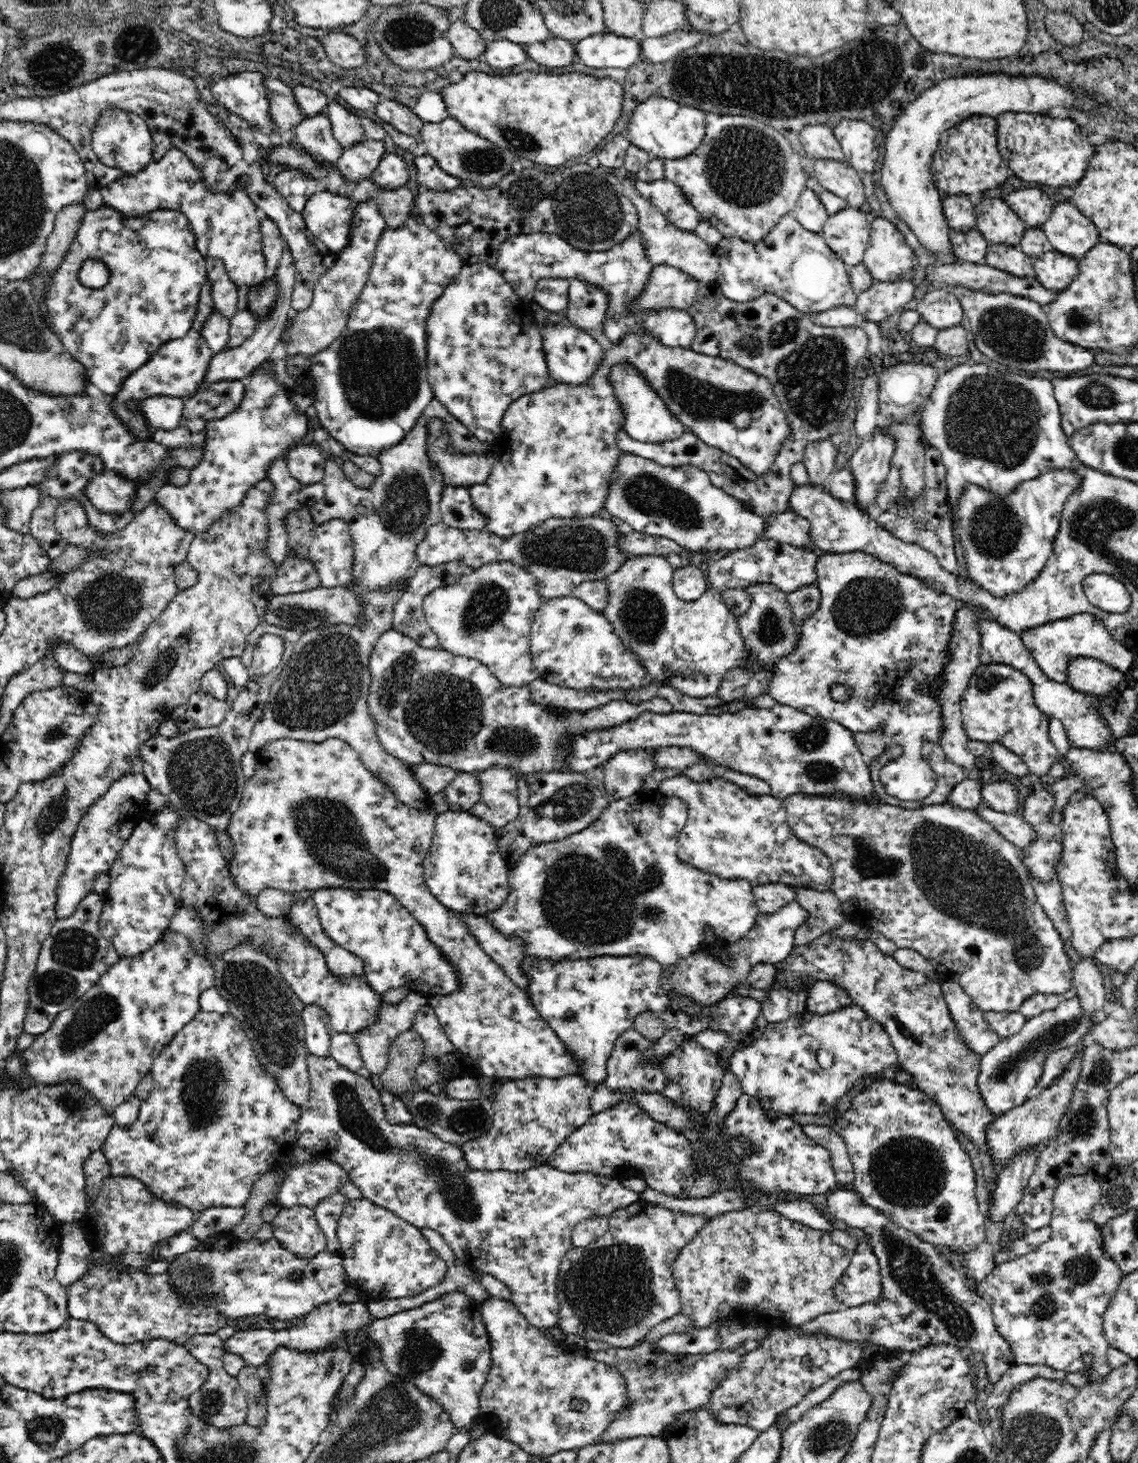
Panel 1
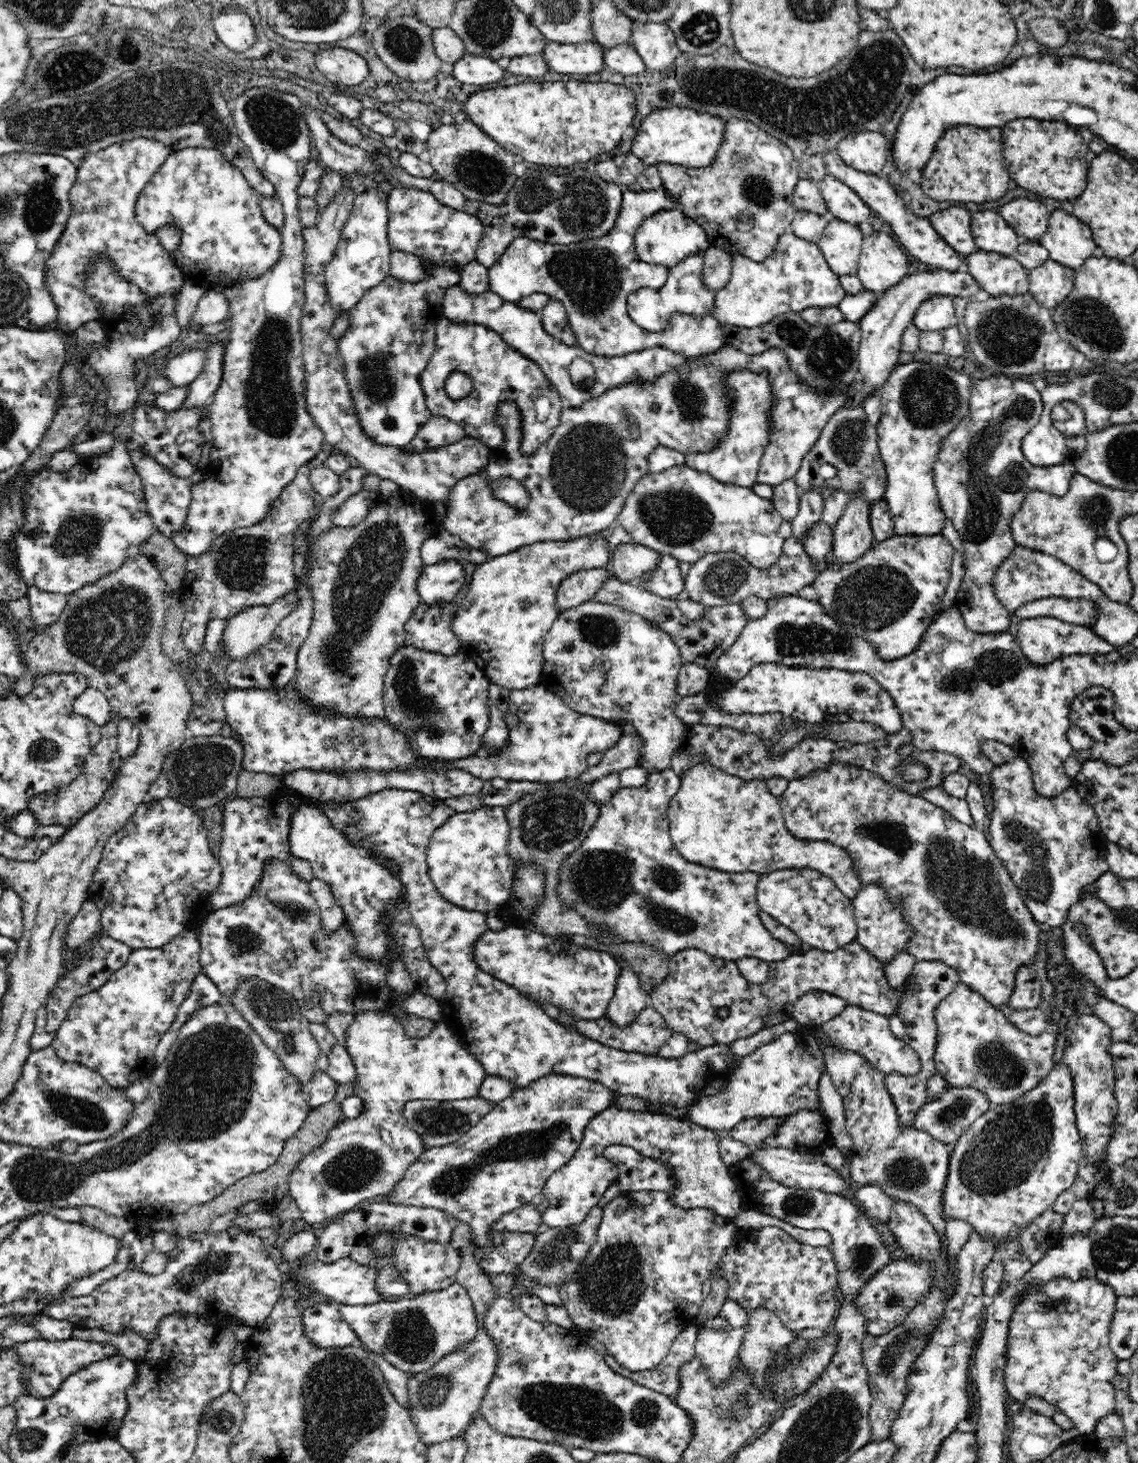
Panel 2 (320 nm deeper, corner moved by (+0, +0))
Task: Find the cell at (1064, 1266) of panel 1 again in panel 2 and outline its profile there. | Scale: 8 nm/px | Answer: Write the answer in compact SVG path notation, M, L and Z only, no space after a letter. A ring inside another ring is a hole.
M1054 1278L1044 1286L1025 1290L1010 1319L1007 1338L1005 1385L1008 1399L1015 1406L1024 1406L1027 1398L1038 1396L1066 1415L1081 1434L1094 1433L1094 1426L1115 1410L1115 1381L1119 1359L1109 1347L1109 1331L1115 1312L1117 1294L1097 1278L1072 1281Z

